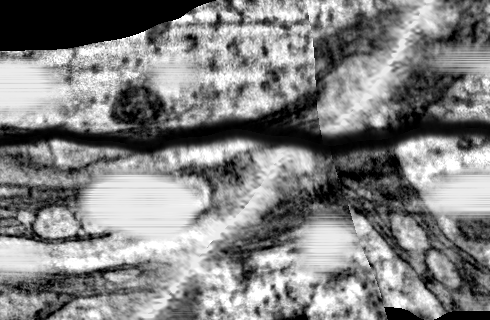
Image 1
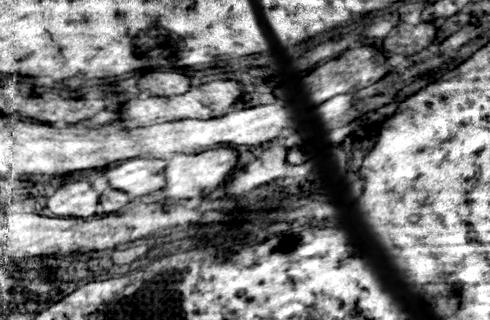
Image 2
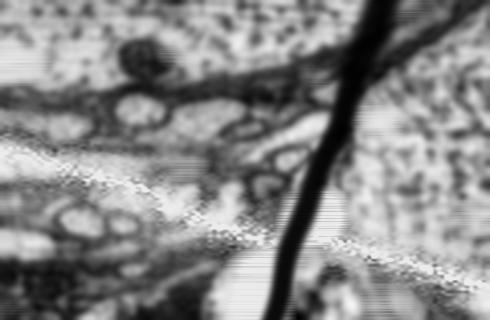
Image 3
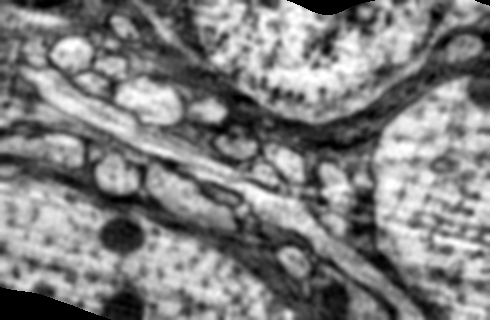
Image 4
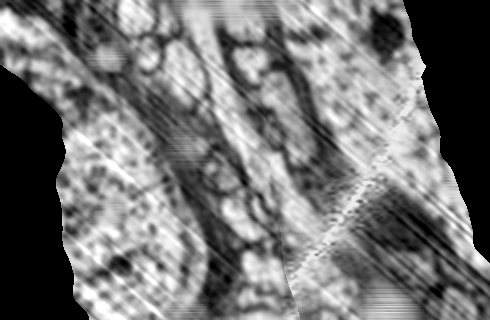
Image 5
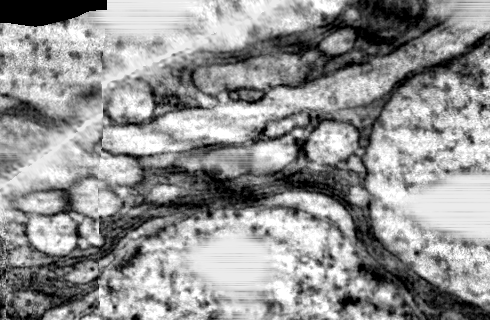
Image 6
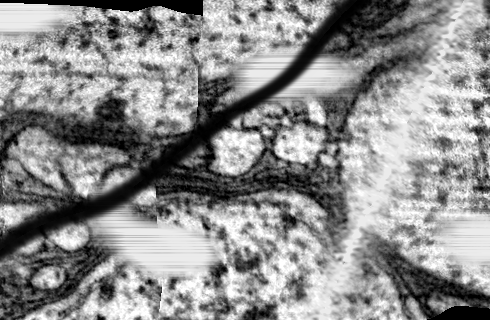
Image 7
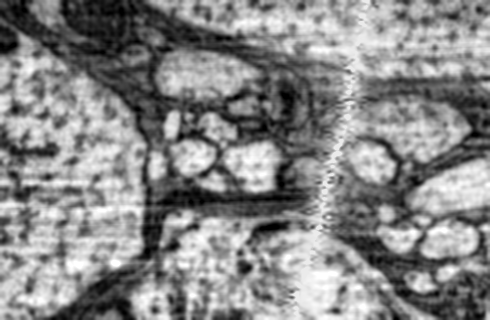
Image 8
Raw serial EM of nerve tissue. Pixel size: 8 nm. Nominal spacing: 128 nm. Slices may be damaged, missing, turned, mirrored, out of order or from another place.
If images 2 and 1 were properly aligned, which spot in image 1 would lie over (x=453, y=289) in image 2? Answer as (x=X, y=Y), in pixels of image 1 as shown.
(x=484, y=222)

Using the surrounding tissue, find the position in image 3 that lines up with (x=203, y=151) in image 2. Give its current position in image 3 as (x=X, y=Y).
(x=182, y=181)

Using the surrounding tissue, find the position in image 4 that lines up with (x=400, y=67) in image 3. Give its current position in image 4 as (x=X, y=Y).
(x=416, y=286)

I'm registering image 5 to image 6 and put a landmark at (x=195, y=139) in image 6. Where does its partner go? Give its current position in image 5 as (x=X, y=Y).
(x=230, y=129)

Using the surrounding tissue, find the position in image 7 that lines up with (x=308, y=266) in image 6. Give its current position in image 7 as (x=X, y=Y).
(x=290, y=268)

